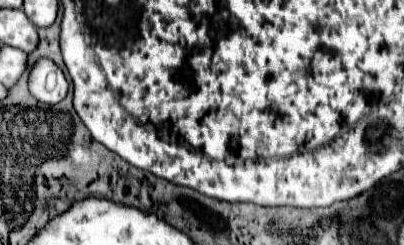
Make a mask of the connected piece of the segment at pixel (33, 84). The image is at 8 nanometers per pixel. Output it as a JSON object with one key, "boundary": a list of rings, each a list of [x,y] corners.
{"boundary":[[[41,58],[29,76],[29,92],[45,104],[57,104],[67,96],[69,82],[65,80],[65,74],[59,66],[55,66],[51,60]]]}

